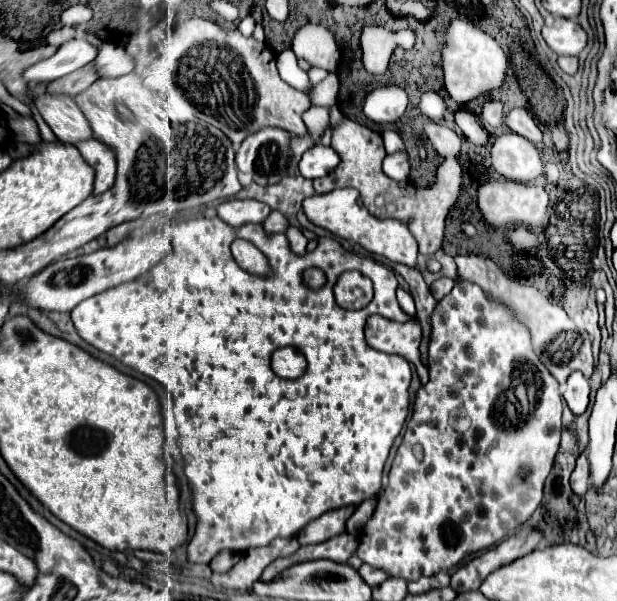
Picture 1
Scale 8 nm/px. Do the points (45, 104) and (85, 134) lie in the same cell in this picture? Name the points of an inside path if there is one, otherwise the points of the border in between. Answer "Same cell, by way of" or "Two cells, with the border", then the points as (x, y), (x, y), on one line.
Same cell, by way of (65, 119)

